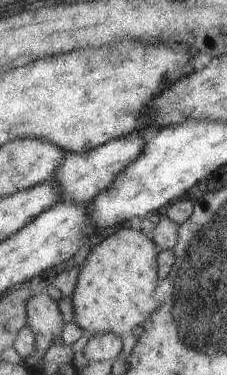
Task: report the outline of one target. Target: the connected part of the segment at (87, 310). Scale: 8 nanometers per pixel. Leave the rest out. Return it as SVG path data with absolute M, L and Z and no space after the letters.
M119 227L96 240L72 295L76 325L85 332L91 332L92 336L114 333L123 338L127 338L137 326L143 326L143 322L149 318L149 314L155 312L155 308L159 306L157 304L157 300L159 300L157 288L161 280L158 264L159 251L152 238L149 238L140 229Z

